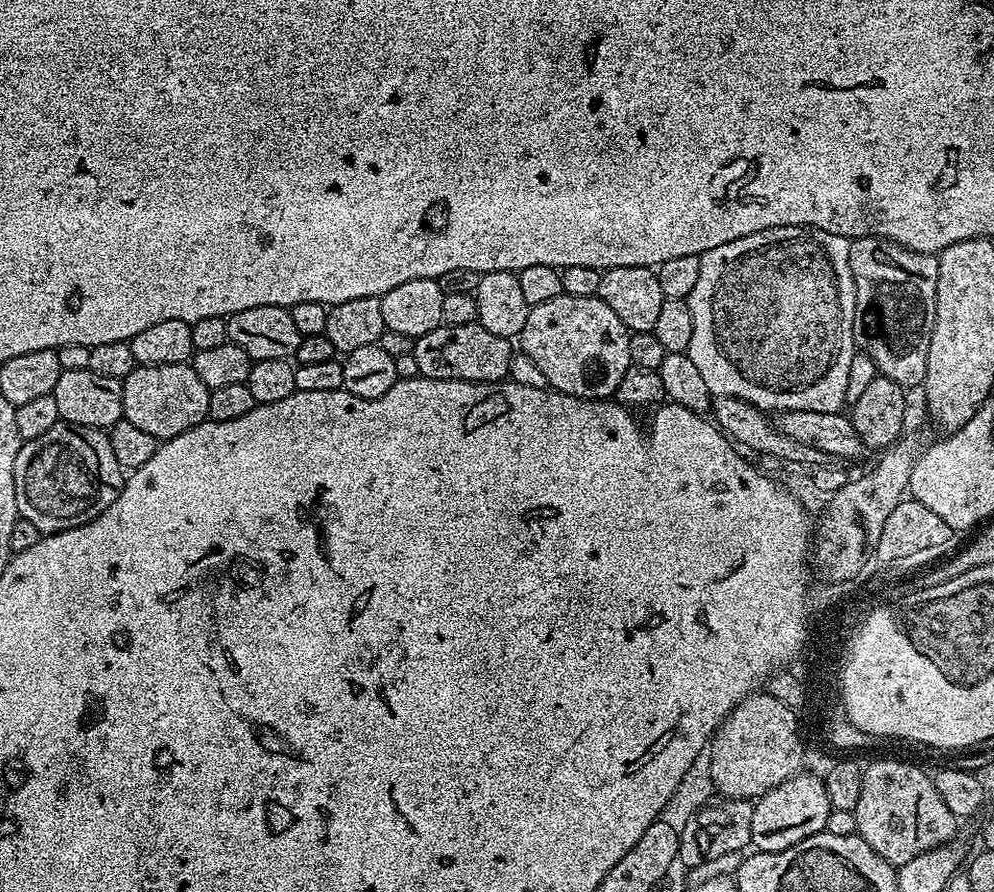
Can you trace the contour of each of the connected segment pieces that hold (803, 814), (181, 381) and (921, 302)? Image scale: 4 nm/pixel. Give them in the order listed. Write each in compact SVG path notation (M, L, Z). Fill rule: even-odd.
M801 770L786 782L774 786L765 796L759 797L752 804L752 821L750 822L751 845L757 852L781 852L792 848L798 842L810 838L826 829L826 818L832 812L830 798L826 794L826 786L819 775L811 776L808 770Z
M191 363L174 366L141 364L124 381L124 419L134 422L157 440L163 442L201 424L208 414L209 389L194 374Z
M857 236L850 243L850 274L854 274L856 287L856 305L854 306L854 338L856 347L873 360L879 375L890 378L901 388L919 389L926 378L926 358L930 354L930 334L934 330L934 314L936 313L936 291L938 290L938 259L927 252L915 252L896 244L893 240L884 240L880 236Z

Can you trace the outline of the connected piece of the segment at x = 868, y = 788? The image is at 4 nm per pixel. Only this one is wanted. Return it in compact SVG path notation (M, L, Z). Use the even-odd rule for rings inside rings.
M876 760L862 772L862 794L858 798L856 813L856 832L878 854L893 866L910 862L910 858L918 858L931 848L938 848L953 839L958 817L950 814L946 802L942 802L942 794L938 794L935 779L927 776L916 764L908 760Z

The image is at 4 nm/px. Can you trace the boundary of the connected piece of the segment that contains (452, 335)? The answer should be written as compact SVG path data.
M443 323L430 334L415 337L412 357L418 362L420 375L431 380L461 380L475 384L499 384L508 380L514 344L509 337L490 334L479 324L454 326Z

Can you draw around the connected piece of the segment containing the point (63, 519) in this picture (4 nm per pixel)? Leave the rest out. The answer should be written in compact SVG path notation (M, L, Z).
M61 422L46 430L42 438L21 443L18 458L14 458L16 511L19 519L34 522L42 534L77 528L98 518L98 514L102 514L106 506L118 498L124 489L125 479L125 469L120 467L118 458L114 458L114 450L110 450L110 442L101 429Z

